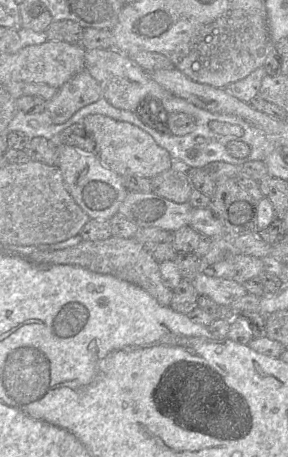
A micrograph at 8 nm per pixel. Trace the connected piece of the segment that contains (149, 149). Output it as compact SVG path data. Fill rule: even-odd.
M91 114L83 119L83 124L97 144L100 161L121 177L137 175L152 179L172 167L169 153L148 133L131 123L117 121L100 114Z

